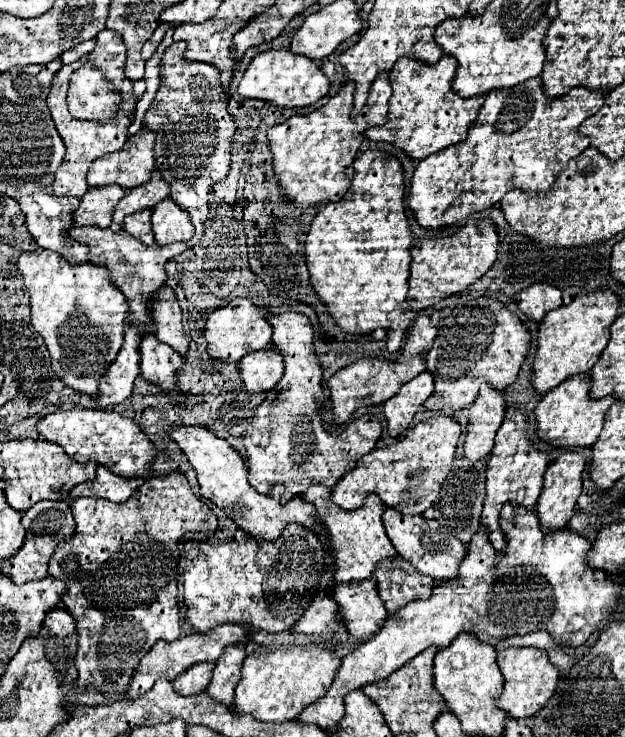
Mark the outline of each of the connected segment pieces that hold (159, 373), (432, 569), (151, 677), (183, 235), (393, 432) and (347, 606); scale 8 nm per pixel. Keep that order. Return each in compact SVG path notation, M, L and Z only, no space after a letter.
M144 328L144 336L140 340L140 374L142 378L156 382L158 386L172 390L170 396L174 400L180 400L182 406L190 408L194 404L198 404L202 400L202 396L180 396L180 392L176 390L176 372L182 368L184 358L174 352L172 348L168 348L168 344L158 342L156 336L152 336L146 328Z
M386 508L384 526L398 556L410 562L420 574L428 574L434 580L452 580L458 576L458 566L464 560L468 546L442 528L436 520L426 520L422 516L402 516L394 508Z
M220 624L216 626L212 632L206 632L206 634L188 634L184 638L178 638L176 642L168 644L168 642L160 642L160 644L154 644L154 648L142 658L136 674L132 676L132 682L130 682L130 690L128 690L128 696L142 696L144 692L148 692L154 682L158 678L166 678L166 680L176 680L184 670L188 670L190 666L194 664L200 664L200 662L216 662L220 658L220 654L228 648L228 646L234 646L234 644L246 644L250 640L248 636L248 630L244 630L242 626L238 624Z
M168 198L152 210L152 232L156 244L164 246L190 240L194 236L194 226L190 216L174 200Z
M422 372L414 380L406 382L396 396L384 402L384 416L388 424L388 434L392 438L400 438L408 430L414 414L420 410L420 406L432 392L432 376L430 372Z
M364 580L360 584L338 584L334 588L334 600L340 606L346 628L356 640L372 638L388 618L388 610L378 596L376 580Z

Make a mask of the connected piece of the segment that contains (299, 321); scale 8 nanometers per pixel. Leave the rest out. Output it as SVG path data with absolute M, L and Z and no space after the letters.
M284 312L268 316L274 328L272 346L284 356L284 376L258 406L254 420L246 428L244 446L248 454L248 482L258 492L270 494L274 484L282 484L286 494L298 496L312 484L336 486L346 472L356 468L356 462L374 450L382 428L372 414L362 414L340 432L326 432L318 412L316 396L322 394L322 368L312 344L312 324L308 316Z

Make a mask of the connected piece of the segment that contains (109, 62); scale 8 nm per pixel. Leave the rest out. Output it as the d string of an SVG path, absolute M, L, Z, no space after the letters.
M102 30L96 38L94 50L88 54L88 62L98 64L98 68L106 74L106 78L120 88L122 104L126 104L126 98L132 96L132 86L124 86L124 66L126 66L126 46L122 42L122 36L114 30Z

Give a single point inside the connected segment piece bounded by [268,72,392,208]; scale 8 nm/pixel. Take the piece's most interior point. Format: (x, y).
(313, 155)

